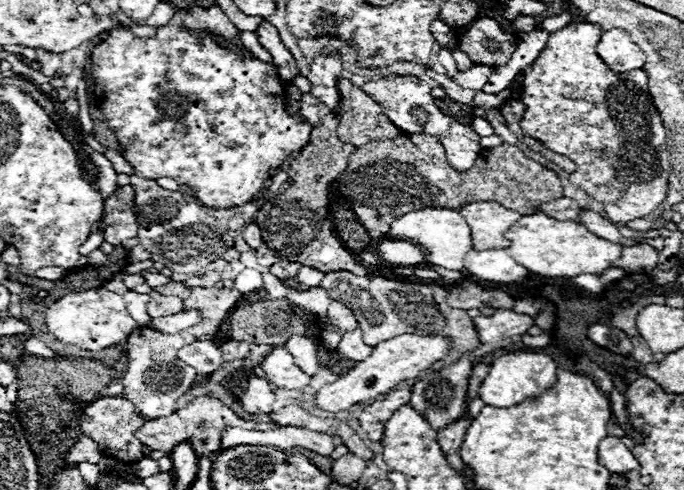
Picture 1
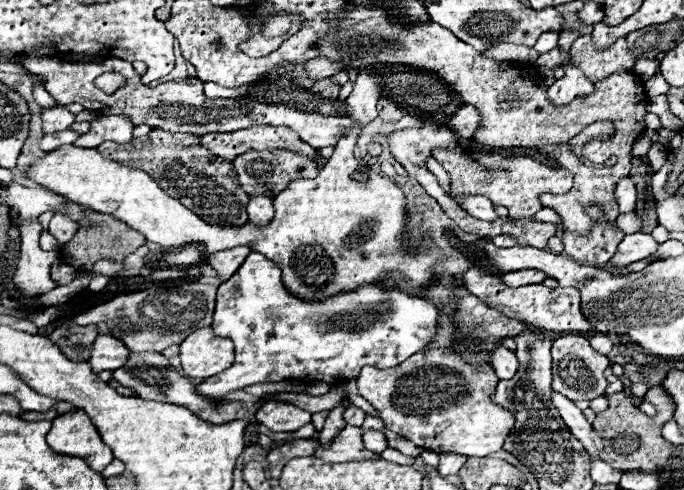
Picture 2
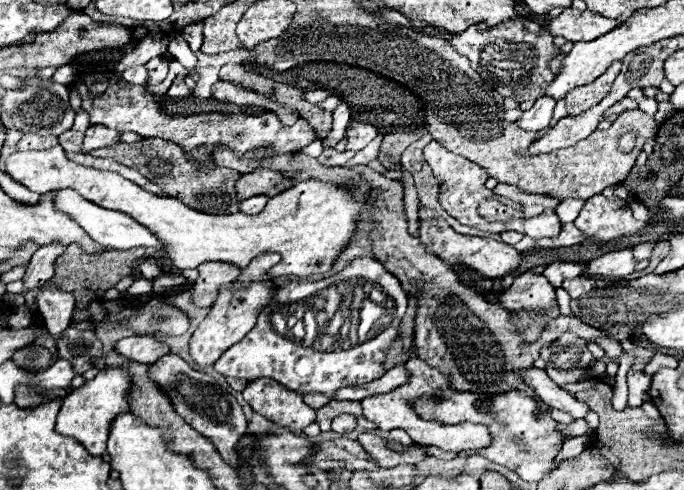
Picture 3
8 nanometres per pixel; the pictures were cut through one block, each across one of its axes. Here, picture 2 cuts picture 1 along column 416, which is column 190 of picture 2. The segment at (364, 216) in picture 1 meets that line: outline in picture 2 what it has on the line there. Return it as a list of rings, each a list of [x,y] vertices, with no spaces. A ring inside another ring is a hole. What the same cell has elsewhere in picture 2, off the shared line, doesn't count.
[[[152,130],[150,134],[134,138],[126,144],[106,142],[98,146],[98,152],[102,152],[102,156],[108,160],[148,172],[160,184],[160,188],[164,188],[164,192],[182,200],[184,204],[188,204],[188,208],[192,208],[198,216],[212,224],[242,226],[248,222],[246,204],[250,196],[246,196],[246,192],[240,188],[232,162],[220,160],[220,156],[208,152],[200,144],[200,138],[196,134]]]

